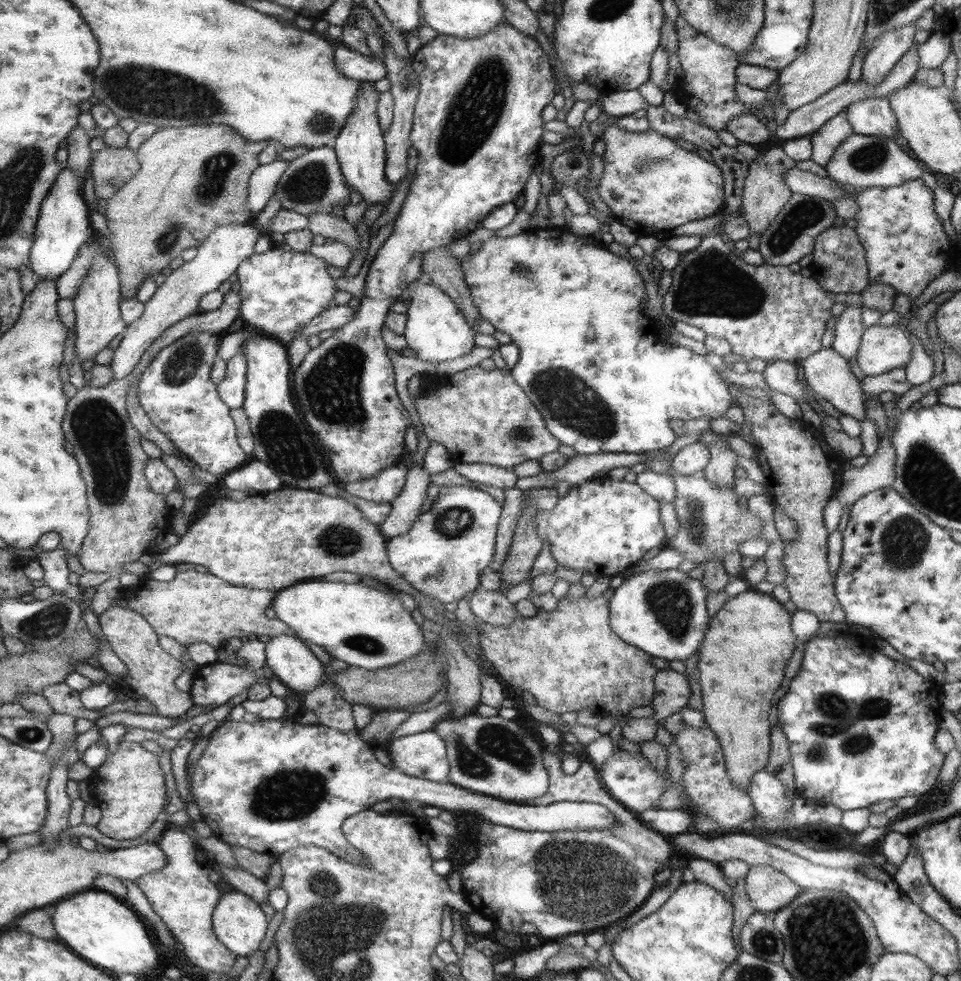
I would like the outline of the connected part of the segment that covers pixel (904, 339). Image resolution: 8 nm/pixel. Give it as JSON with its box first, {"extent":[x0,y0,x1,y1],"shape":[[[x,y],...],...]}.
{"extent":[855,324,911,376],"shape":[[[900,324],[866,328],[855,355],[857,366],[864,376],[877,376],[911,361],[909,330]]]}

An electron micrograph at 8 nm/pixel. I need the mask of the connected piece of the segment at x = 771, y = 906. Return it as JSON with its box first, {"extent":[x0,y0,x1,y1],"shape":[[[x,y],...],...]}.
{"extent":[743,865,802,912],"shape":[[[771,865],[750,866],[743,879],[745,882],[745,892],[749,896],[749,900],[755,905],[755,911],[759,912],[779,911],[802,892],[799,885],[796,885],[785,873],[777,871]]]}

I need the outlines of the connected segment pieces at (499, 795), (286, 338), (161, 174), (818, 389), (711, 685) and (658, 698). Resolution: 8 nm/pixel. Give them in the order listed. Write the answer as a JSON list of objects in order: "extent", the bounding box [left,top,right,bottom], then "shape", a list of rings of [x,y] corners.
[{"extent":[432,712,549,803],"shape":[[[474,712],[463,714],[463,717],[457,719],[452,715],[447,715],[434,724],[432,731],[439,734],[441,740],[445,742],[448,762],[447,780],[452,785],[509,803],[519,803],[519,801],[537,798],[543,796],[547,791],[549,773],[543,764],[541,746],[529,734],[525,734],[512,720],[503,719],[498,714],[484,717],[476,715]]]},{"extent":[234,246,335,347],"shape":[[[275,246],[263,253],[247,256],[234,272],[239,283],[239,316],[247,325],[254,326],[260,334],[278,340],[280,344],[288,344],[289,347],[291,340],[299,336],[299,327],[310,322],[321,311],[329,309],[331,296],[335,294],[335,279],[328,274],[326,266],[326,261],[309,252],[285,251]]]},{"extent":[106,124,271,301],"shape":[[[191,124],[190,126],[182,128],[159,128],[149,139],[145,140],[139,146],[135,151],[140,164],[139,171],[137,171],[137,174],[129,183],[123,186],[119,194],[113,196],[113,199],[109,199],[106,204],[106,222],[112,236],[110,243],[114,261],[118,264],[120,270],[120,279],[122,280],[123,286],[123,301],[135,299],[137,289],[145,278],[149,278],[149,276],[155,277],[161,268],[168,266],[172,258],[179,257],[182,250],[196,248],[201,245],[203,241],[207,240],[207,235],[211,234],[211,231],[215,231],[217,227],[221,225],[245,225],[245,222],[251,217],[251,212],[247,207],[249,176],[251,176],[253,170],[260,165],[258,163],[258,155],[261,154],[263,148],[266,148],[270,144],[271,141],[252,142],[244,140],[238,133],[224,126],[224,124]]]},{"extent":[799,348,865,420],"shape":[[[823,348],[803,359],[799,365],[803,368],[803,378],[805,378],[807,386],[814,393],[824,398],[841,414],[848,414],[857,420],[865,419],[864,399],[861,396],[858,380],[851,373],[847,360],[839,356],[835,350]]]},{"extent":[696,591,793,790],"shape":[[[746,591],[719,608],[699,648],[696,667],[704,722],[722,745],[731,783],[741,789],[747,790],[751,775],[765,768],[770,758],[767,714],[772,706],[771,698],[783,680],[783,668],[793,654],[793,642],[789,614],[781,608],[781,603],[769,595]]]},{"extent":[649,669,691,747],"shape":[[[672,669],[658,670],[654,680],[656,694],[649,702],[653,709],[653,718],[657,725],[654,740],[667,747],[672,743],[673,736],[662,726],[664,718],[670,714],[679,712],[691,696],[690,686],[684,673],[673,671]]]}]

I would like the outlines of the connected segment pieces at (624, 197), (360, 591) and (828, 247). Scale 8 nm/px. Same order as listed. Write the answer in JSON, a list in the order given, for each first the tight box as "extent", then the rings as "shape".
[{"extent":[597,125,725,238],"shape":[[[614,125],[605,128],[601,140],[605,149],[602,155],[603,172],[597,185],[597,192],[612,219],[627,226],[640,238],[665,232],[670,234],[674,228],[681,227],[682,224],[713,216],[725,208],[725,188],[720,168],[715,168],[711,162],[699,158],[693,152],[685,152],[673,140],[649,129],[645,132],[628,132]]]},{"extent":[270,578,423,670],"shape":[[[321,578],[302,581],[277,591],[270,608],[275,613],[275,619],[283,622],[297,636],[313,642],[315,646],[331,654],[331,658],[341,660],[348,666],[367,670],[393,666],[415,656],[423,646],[421,630],[411,620],[409,612],[403,610],[401,602],[391,592],[377,590],[368,581],[357,584],[326,582]]]},{"extent":[810,226,869,294],"shape":[[[847,226],[825,228],[813,236],[812,261],[810,265],[813,278],[827,292],[841,294],[841,292],[860,293],[869,282],[867,262],[864,250],[855,234],[855,230]]]}]

